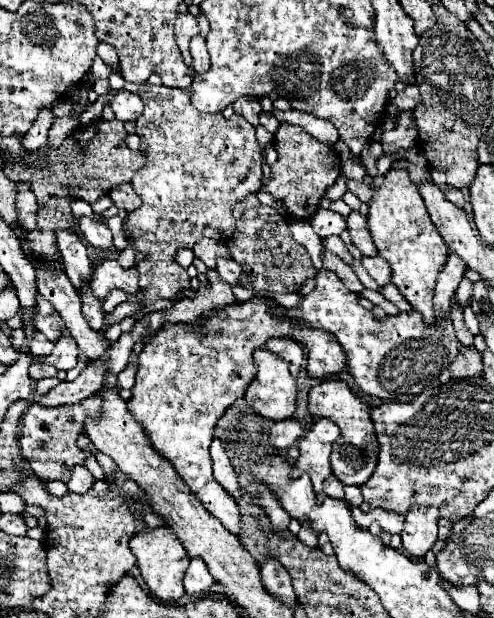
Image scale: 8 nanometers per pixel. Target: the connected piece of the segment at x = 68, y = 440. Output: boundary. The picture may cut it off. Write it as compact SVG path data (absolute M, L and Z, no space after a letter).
M94 396L86 398L84 402L72 404L72 406L56 406L46 408L40 404L32 404L24 416L22 416L22 434L20 434L20 448L24 452L24 458L30 460L32 472L42 480L70 480L70 470L76 464L82 464L84 452L78 448L76 438L84 430L84 418L86 410L90 416L100 412L100 402L96 402Z

